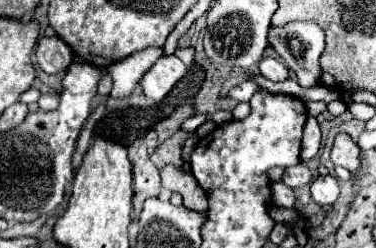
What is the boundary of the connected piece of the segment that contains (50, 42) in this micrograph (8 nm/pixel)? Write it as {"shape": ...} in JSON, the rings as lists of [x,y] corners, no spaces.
{"shape":[[[42,37],[36,47],[36,63],[46,73],[58,73],[66,71],[66,67],[72,63],[72,49],[60,39],[60,37]]]}

